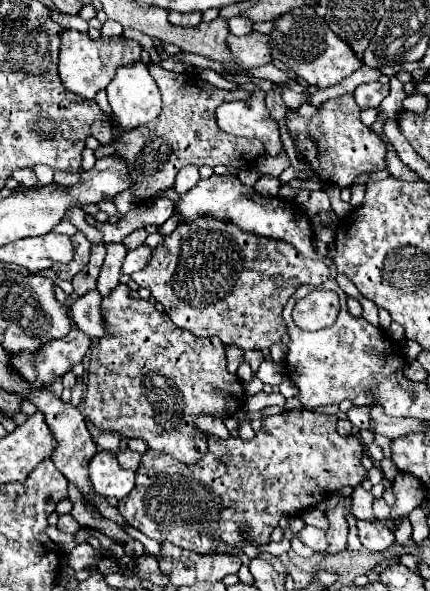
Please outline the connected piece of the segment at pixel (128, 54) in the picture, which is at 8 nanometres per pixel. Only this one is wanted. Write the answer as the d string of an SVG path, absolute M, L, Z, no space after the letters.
M67 29L61 35L61 51L59 51L59 77L65 89L81 95L85 99L93 99L97 91L105 89L115 77L117 67L135 63L141 59L141 45L137 41L125 37L99 37L91 39L87 33Z

